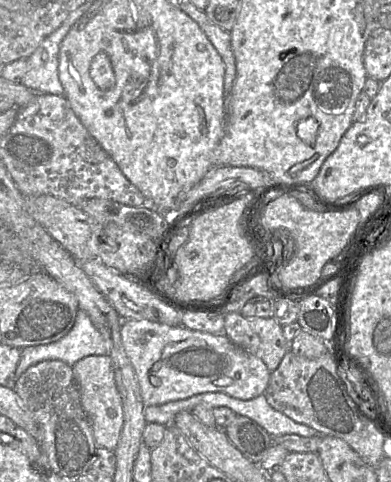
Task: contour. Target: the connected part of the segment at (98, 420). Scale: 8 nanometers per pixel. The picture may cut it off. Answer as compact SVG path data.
M87 356L72 366L82 407L90 420L97 447L114 450L118 444L123 421L123 407L117 390L112 360L109 356Z

